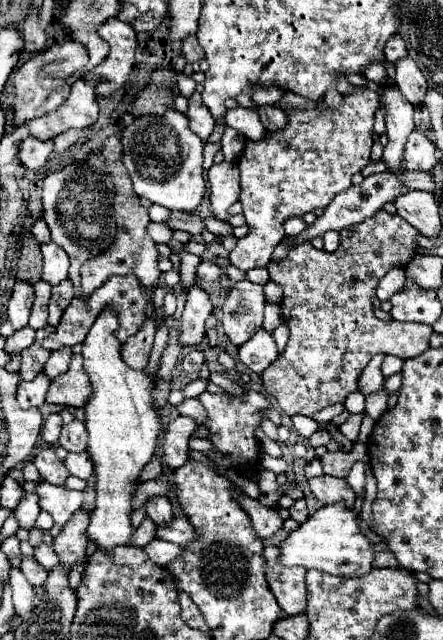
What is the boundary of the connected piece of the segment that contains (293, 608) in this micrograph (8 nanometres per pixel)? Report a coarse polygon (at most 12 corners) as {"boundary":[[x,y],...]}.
{"boundary":[[265,547],[267,581],[281,609],[307,609],[303,567],[285,567]]}

